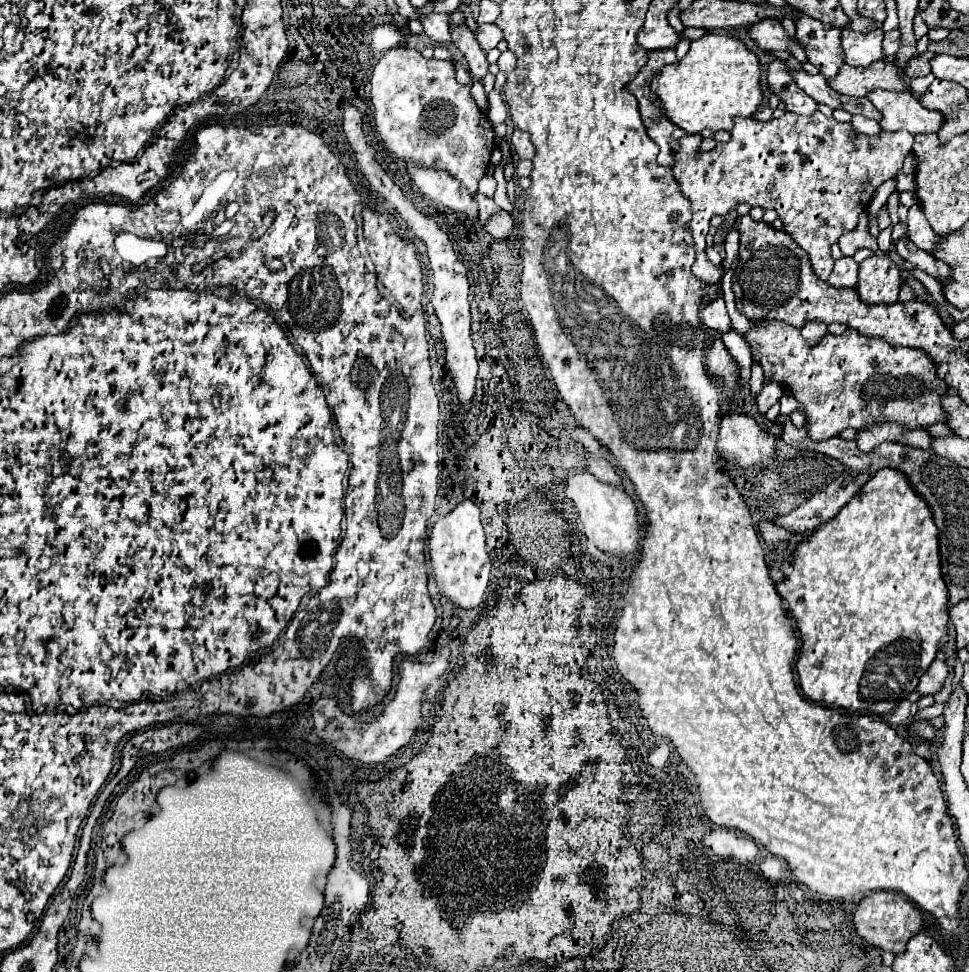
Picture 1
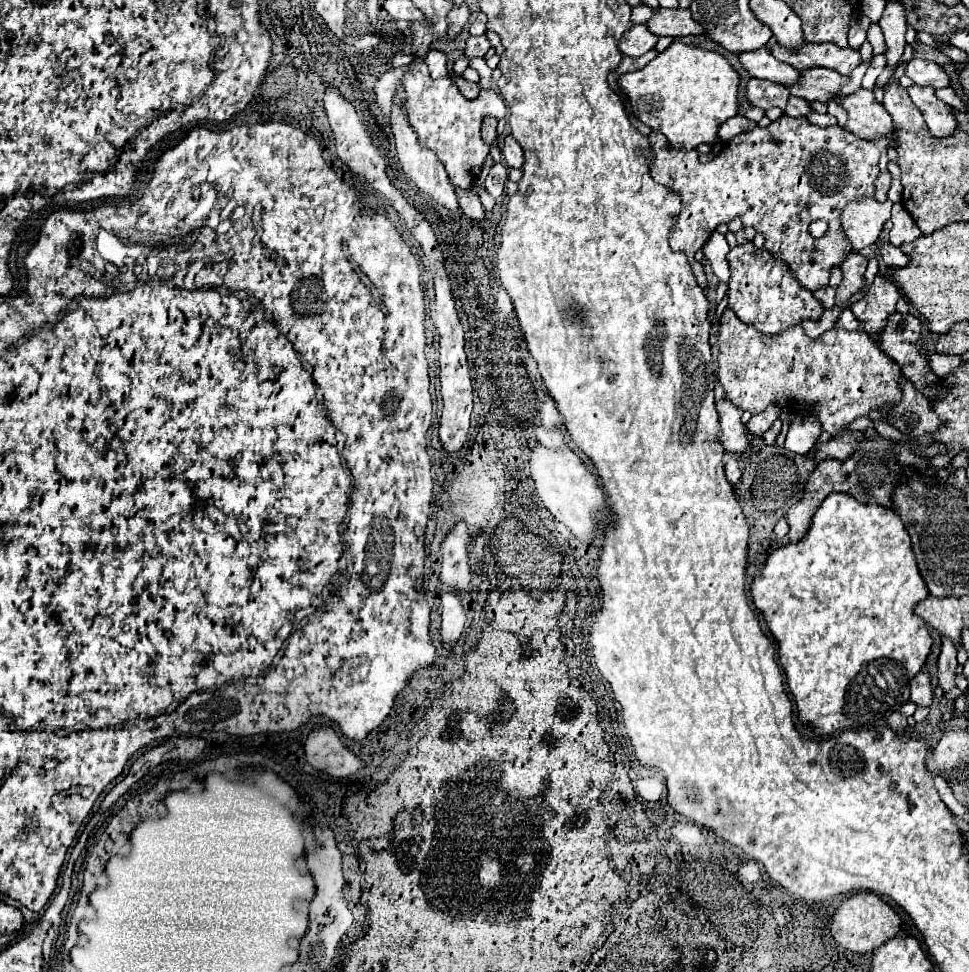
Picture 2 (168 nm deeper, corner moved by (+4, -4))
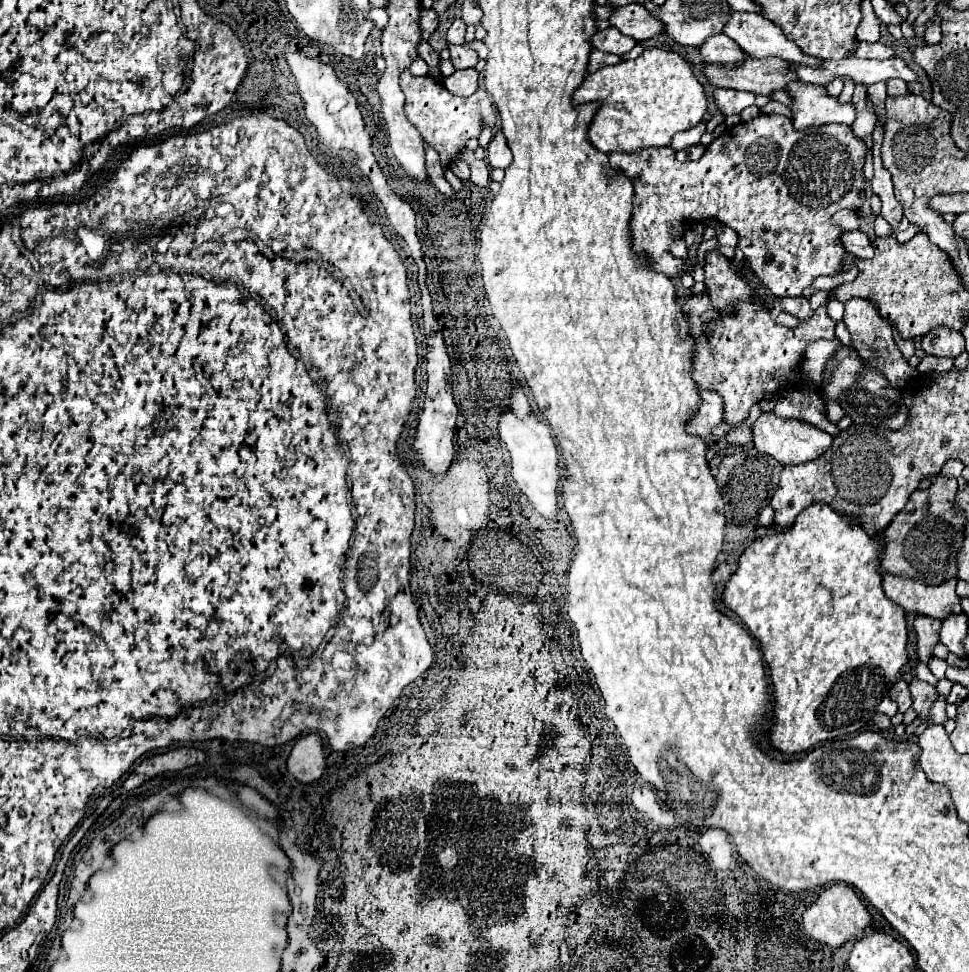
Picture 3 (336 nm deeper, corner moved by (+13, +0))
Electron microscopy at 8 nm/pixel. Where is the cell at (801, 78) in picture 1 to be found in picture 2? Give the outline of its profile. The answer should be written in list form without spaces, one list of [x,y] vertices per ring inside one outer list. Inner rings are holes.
[[[762,47],[758,51],[746,51],[738,55],[740,63],[744,65],[744,69],[750,73],[750,77],[756,79],[768,79],[768,81],[776,81],[776,83],[796,83],[798,79],[798,71],[788,65],[788,63],[778,63],[772,53]]]

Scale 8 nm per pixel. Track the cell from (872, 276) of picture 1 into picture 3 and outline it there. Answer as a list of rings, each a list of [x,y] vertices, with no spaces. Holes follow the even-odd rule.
[[[849,299],[845,303],[843,321],[851,333],[851,343],[857,349],[857,353],[861,355],[861,359],[869,367],[875,367],[877,371],[885,373],[885,377],[889,379],[889,383],[893,383],[893,387],[903,389],[909,383],[909,379],[913,379],[913,375],[917,375],[917,371],[909,365],[909,361],[899,351],[889,323],[885,323],[885,319],[881,319],[881,315],[877,315],[877,307],[873,307],[873,303],[869,303],[867,299]]]

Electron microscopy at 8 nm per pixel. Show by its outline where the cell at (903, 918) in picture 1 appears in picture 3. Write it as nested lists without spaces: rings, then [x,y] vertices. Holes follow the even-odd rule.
[[[835,883],[831,887],[827,887],[819,899],[803,913],[803,927],[805,931],[819,943],[825,943],[829,947],[841,947],[847,941],[855,941],[859,939],[859,935],[871,927],[873,917],[867,911],[867,907],[863,905],[863,901],[857,897],[857,893],[845,885],[845,883]]]

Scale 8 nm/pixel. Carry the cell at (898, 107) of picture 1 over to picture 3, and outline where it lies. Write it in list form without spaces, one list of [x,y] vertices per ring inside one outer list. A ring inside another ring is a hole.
[[[791,81],[787,87],[789,95],[795,99],[793,127],[809,129],[829,123],[851,125],[855,119],[853,103],[839,103],[839,97],[827,93],[827,87],[805,87],[803,83]]]

